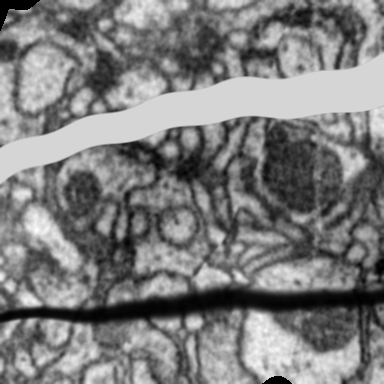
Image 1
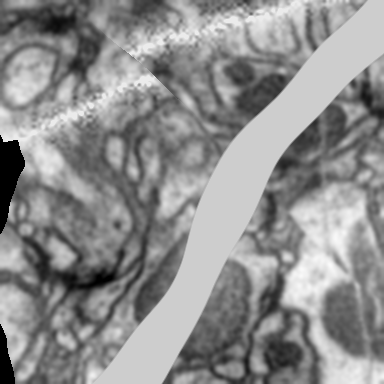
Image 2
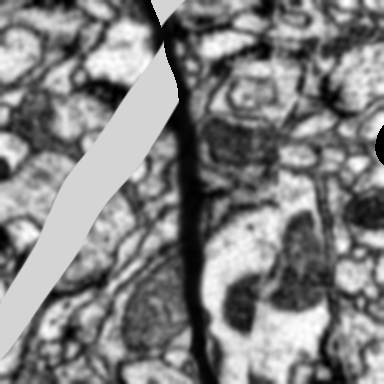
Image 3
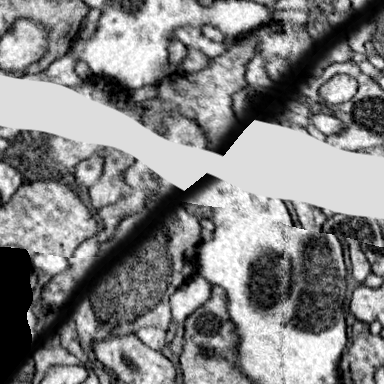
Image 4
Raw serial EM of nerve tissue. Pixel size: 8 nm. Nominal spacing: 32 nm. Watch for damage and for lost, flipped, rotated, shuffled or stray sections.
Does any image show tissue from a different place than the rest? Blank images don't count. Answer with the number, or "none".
none

